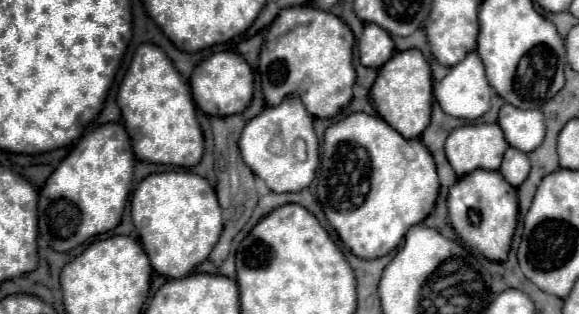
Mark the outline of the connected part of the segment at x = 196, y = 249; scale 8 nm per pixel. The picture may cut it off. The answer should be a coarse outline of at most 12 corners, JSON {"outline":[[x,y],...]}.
{"outline":[[152,173],[132,221],[156,273],[186,277],[222,231],[210,183]]}

